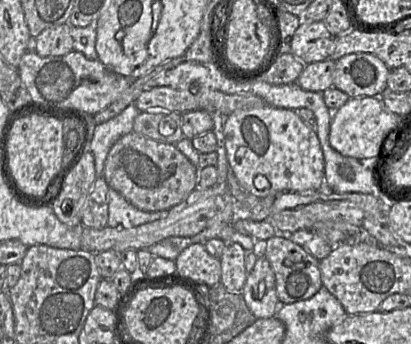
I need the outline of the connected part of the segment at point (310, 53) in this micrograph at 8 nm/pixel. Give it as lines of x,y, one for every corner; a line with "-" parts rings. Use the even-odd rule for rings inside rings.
302,20
292,37
290,52
305,65
324,61
335,50
335,37
324,21

